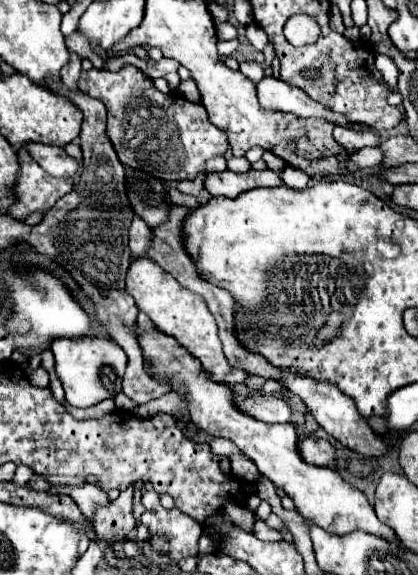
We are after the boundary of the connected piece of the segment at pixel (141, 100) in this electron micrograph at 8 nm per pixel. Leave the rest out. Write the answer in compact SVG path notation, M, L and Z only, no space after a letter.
M125 65L121 71L111 73L111 71L99 71L99 69L89 69L81 71L81 77L77 81L79 89L99 101L107 107L107 137L113 143L119 161L125 167L145 171L165 183L181 181L181 179L193 179L203 171L205 161L217 155L225 155L229 143L227 143L227 133L215 127L207 111L203 109L201 103L191 103L179 93L161 93L153 87L153 81L143 75L137 67Z

